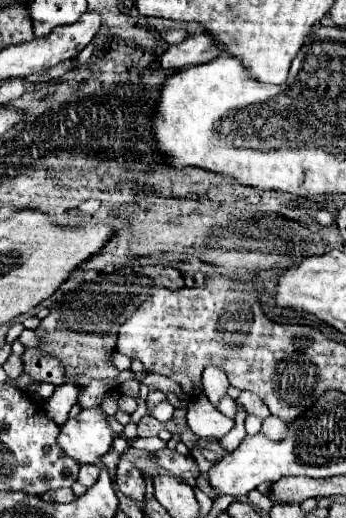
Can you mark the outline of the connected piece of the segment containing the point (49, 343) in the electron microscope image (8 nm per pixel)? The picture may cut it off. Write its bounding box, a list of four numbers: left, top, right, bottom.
[37,305,119,391]

